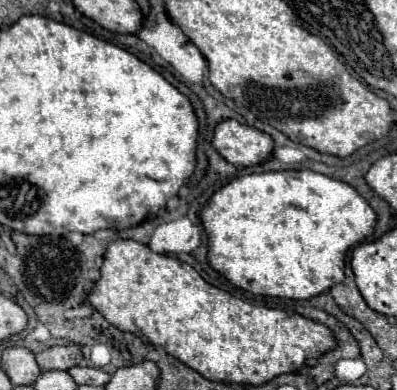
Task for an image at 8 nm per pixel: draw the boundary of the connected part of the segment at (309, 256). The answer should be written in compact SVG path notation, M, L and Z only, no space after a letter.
M312 170L260 172L234 178L210 198L200 216L210 236L208 262L214 270L256 296L292 300L312 298L340 284L344 280L346 252L374 234L378 218L374 208L350 184Z

